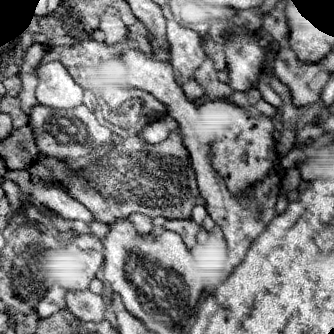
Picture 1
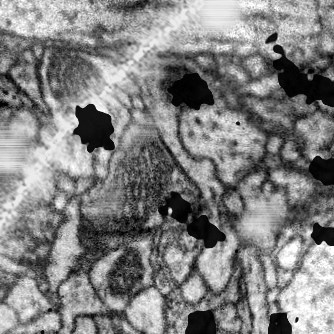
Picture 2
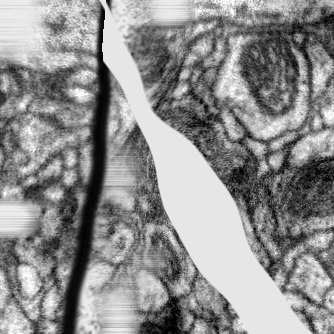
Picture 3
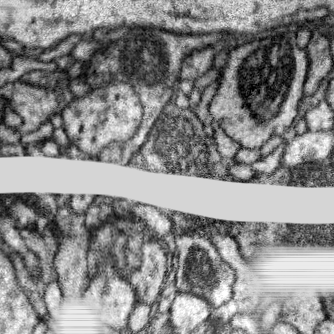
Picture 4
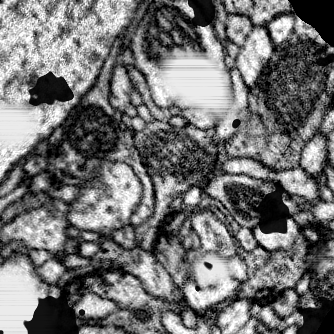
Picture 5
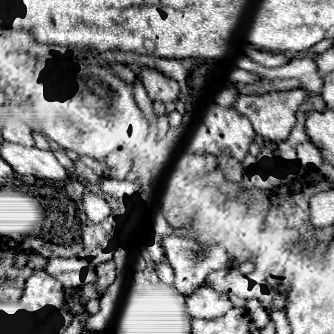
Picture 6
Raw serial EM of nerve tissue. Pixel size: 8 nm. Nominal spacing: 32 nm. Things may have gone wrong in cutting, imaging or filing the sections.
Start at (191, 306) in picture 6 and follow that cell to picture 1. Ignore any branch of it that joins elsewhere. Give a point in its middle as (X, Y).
(110, 24)

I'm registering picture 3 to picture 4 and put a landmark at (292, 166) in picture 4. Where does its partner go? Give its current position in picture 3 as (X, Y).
(299, 162)

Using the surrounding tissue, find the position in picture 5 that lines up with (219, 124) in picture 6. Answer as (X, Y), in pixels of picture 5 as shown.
(101, 204)

